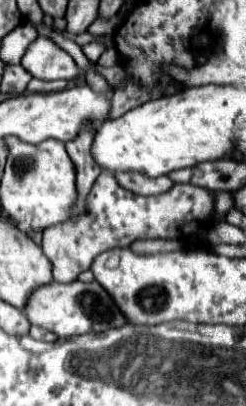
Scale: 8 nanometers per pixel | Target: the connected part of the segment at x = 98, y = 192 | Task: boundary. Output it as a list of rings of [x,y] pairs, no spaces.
[[[102,172],[88,196],[86,212],[80,218],[74,218],[50,226],[44,230],[44,254],[54,266],[56,282],[72,282],[80,272],[88,270],[92,260],[100,254],[114,248],[126,248],[138,238],[186,238],[196,234],[200,226],[208,224],[210,214],[214,212],[214,194],[206,188],[192,184],[176,184],[172,190],[160,196],[138,196],[124,190],[114,174]]]

